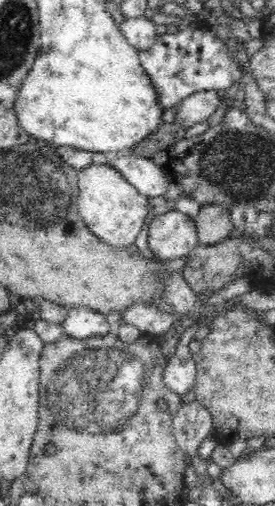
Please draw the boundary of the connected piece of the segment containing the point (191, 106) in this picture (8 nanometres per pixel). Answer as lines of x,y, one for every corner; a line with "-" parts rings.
216,90
201,91
190,95
178,104
174,121
182,127
190,127
195,123
204,121
216,111
221,97

